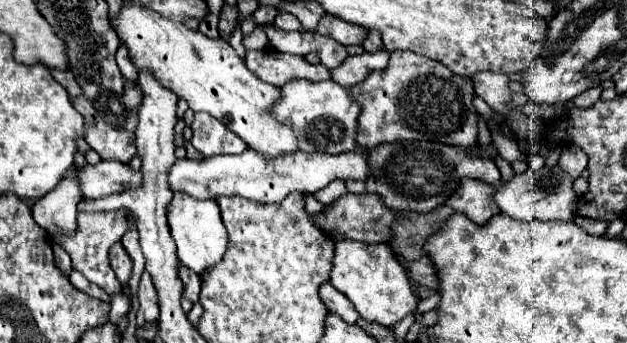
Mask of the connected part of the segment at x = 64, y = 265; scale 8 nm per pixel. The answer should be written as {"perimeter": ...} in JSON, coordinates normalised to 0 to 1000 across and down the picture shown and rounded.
{"perimeter":[[[85,711],[83,723],[91,778],[108,808],[115,790],[110,741],[94,711]]]}

